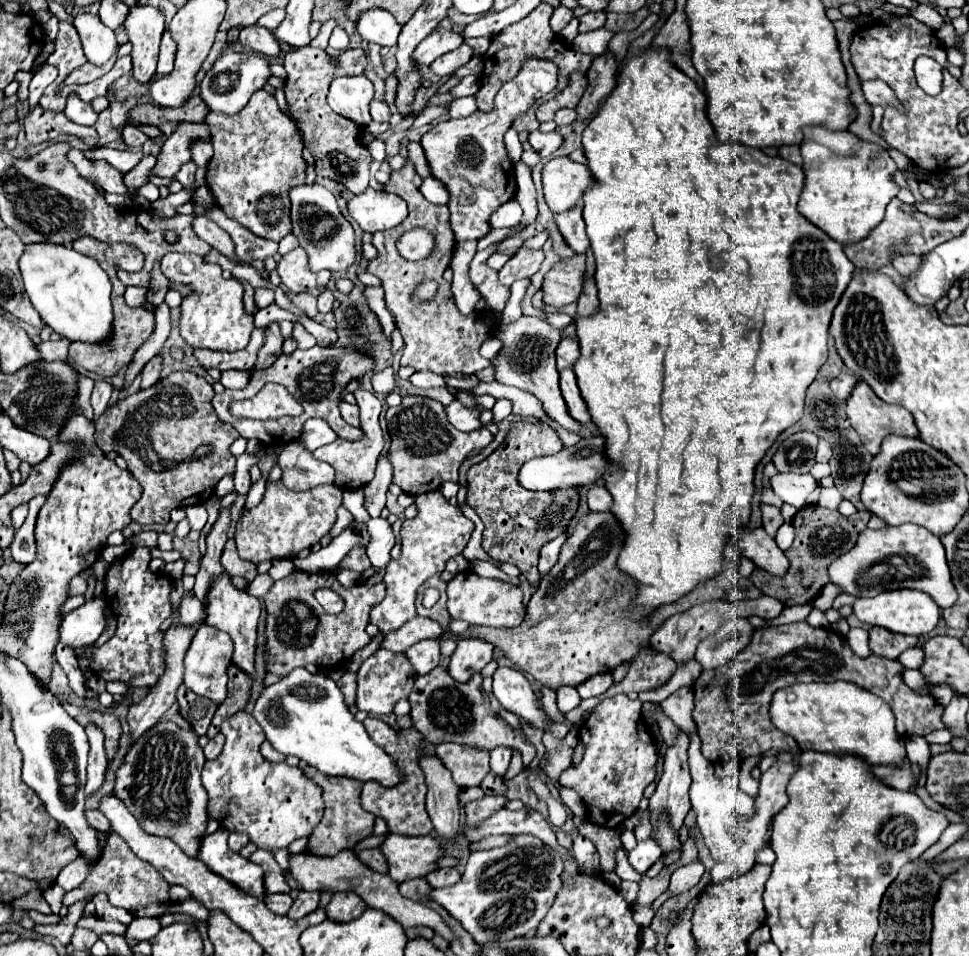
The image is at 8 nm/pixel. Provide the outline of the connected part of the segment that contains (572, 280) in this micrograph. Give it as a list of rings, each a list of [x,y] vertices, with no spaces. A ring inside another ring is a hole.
[[[576,254],[568,260],[560,260],[552,266],[552,270],[544,276],[544,302],[548,306],[566,306],[576,302],[584,284],[584,264],[586,256]]]

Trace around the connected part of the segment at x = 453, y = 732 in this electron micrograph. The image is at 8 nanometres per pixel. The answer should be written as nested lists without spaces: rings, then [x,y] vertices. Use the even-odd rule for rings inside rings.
[[[436,666],[428,676],[418,676],[414,682],[414,690],[410,694],[410,718],[414,728],[424,734],[426,740],[440,744],[440,742],[456,742],[456,744],[472,744],[486,750],[492,750],[500,744],[520,750],[522,762],[528,766],[536,754],[536,748],[528,742],[522,730],[514,730],[500,714],[492,712],[490,698],[482,692],[482,676],[474,674],[468,682],[456,682],[444,668]],[[438,690],[456,690],[456,692],[438,692]]]

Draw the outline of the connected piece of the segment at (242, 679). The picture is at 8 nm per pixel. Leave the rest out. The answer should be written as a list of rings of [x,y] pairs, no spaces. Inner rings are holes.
[[[230,664],[228,666],[228,696],[218,706],[216,720],[218,718],[224,720],[226,716],[232,716],[238,710],[242,710],[248,702],[250,686],[252,686],[252,678],[248,674],[244,674],[244,670],[240,670],[236,664]]]

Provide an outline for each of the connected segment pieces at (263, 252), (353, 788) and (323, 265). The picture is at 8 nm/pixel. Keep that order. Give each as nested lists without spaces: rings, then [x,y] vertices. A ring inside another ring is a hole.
[[[210,206],[206,210],[206,216],[210,220],[214,220],[222,230],[226,230],[234,242],[234,250],[236,250],[236,258],[242,262],[252,262],[252,260],[266,260],[268,256],[274,256],[278,252],[278,244],[266,238],[260,238],[256,234],[252,234],[250,230],[246,230],[244,226],[240,226],[234,220],[228,220],[226,214],[216,208]]]
[[[306,768],[304,770],[306,778],[314,780],[318,786],[322,786],[324,790],[324,818],[318,824],[318,828],[312,832],[310,836],[310,844],[306,848],[306,852],[310,854],[318,854],[318,856],[334,856],[336,852],[344,850],[344,848],[352,848],[356,842],[360,842],[362,838],[372,834],[372,826],[374,826],[374,816],[368,814],[362,806],[360,806],[360,790],[362,790],[362,782],[356,782],[354,778],[328,778],[328,774],[320,774],[320,770],[316,768]]]
[[[302,184],[290,190],[292,200],[292,234],[300,240],[300,246],[306,250],[310,258],[310,270],[330,270],[330,272],[346,272],[356,260],[356,244],[354,244],[354,228],[342,216],[342,210],[336,202],[336,196],[320,184]]]

